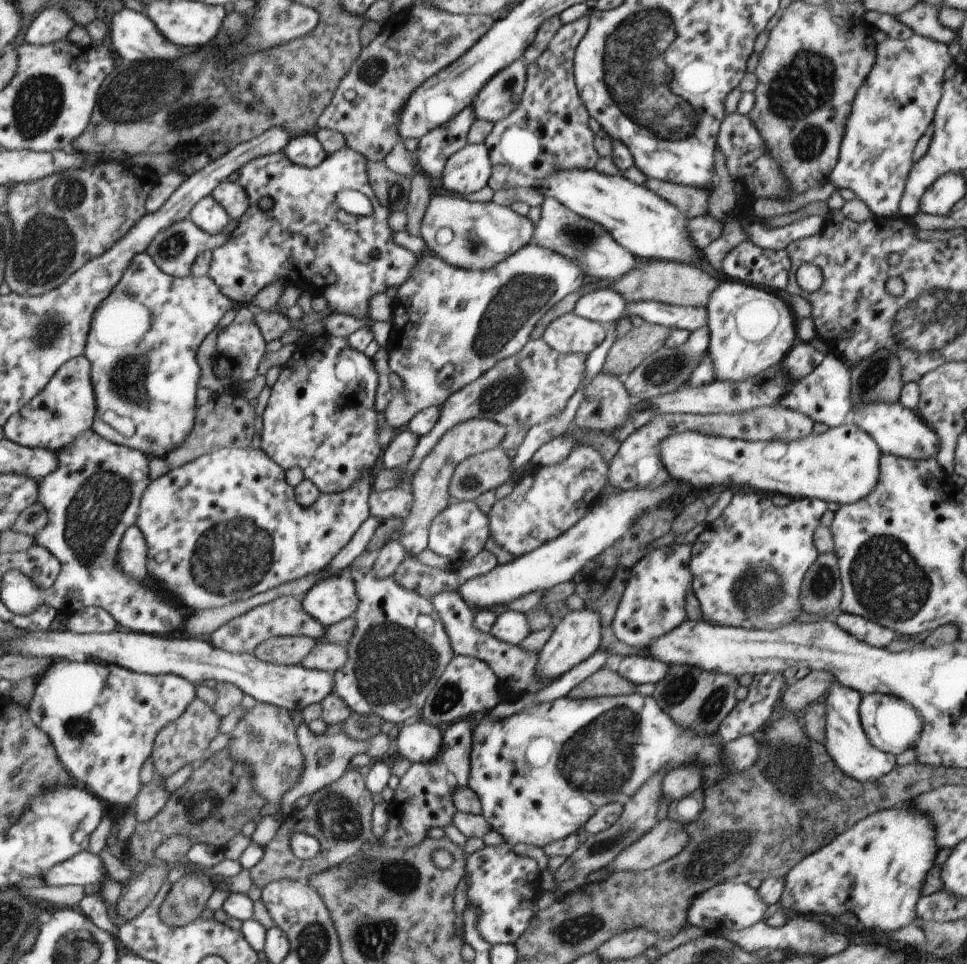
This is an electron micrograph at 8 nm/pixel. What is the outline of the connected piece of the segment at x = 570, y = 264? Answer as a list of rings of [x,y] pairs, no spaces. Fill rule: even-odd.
[[[533,241],[490,270],[453,268],[440,256],[429,251],[421,253],[412,274],[393,299],[392,335],[383,352],[389,357],[391,372],[398,374],[404,382],[404,390],[394,391],[392,400],[385,407],[386,426],[396,432],[403,430],[416,414],[431,406],[442,406],[452,393],[480,378],[499,360],[520,352],[548,309],[568,294],[583,289],[586,280],[587,275],[580,270],[576,260]]]

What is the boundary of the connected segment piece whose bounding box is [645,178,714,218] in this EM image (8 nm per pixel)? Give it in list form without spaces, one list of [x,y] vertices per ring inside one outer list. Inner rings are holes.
[[[651,178],[646,179],[645,187],[654,194],[658,194],[660,198],[664,198],[666,202],[674,204],[678,210],[682,210],[690,218],[706,212],[708,200],[714,191],[700,190],[700,188],[692,188],[692,186],[684,186],[684,184],[674,184],[673,182]]]

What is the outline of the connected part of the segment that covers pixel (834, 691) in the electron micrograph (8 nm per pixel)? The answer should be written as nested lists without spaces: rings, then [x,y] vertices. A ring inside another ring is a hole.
[[[837,679],[830,684],[828,692],[822,697],[824,706],[826,706],[826,732],[825,747],[830,758],[836,763],[836,766],[844,773],[859,780],[860,782],[874,782],[880,780],[883,776],[894,770],[896,757],[890,753],[883,753],[878,750],[866,736],[861,725],[859,706],[863,695],[852,688],[842,686]]]

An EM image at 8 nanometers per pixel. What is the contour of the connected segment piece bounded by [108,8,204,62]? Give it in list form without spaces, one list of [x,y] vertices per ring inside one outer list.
[[[124,8],[120,12],[116,12],[112,16],[112,25],[110,26],[111,33],[108,38],[112,48],[126,60],[132,60],[132,62],[143,62],[147,59],[158,59],[158,60],[178,60],[180,56],[184,54],[192,54],[203,46],[176,46],[172,44],[168,38],[164,38],[160,34],[160,30],[156,28],[156,24],[152,22],[151,18],[148,18],[146,14]]]

